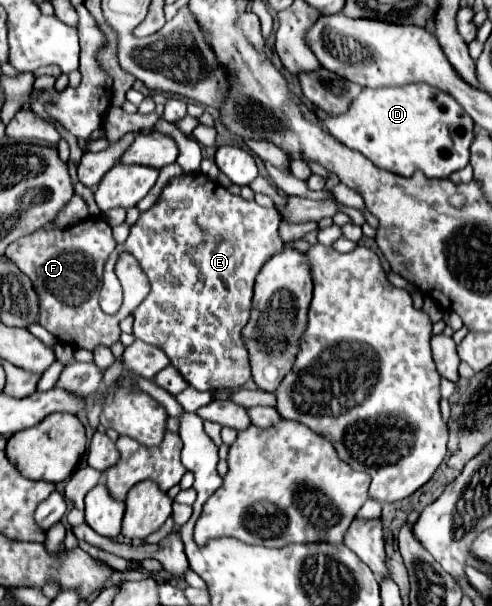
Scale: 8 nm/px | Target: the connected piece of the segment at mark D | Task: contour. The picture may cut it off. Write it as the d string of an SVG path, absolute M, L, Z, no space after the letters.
M408 84L398 88L374 88L374 90L364 88L346 114L334 116L326 114L320 108L314 108L314 112L328 126L330 134L334 134L336 140L340 140L352 150L362 152L368 160L372 160L374 166L406 178L412 176L416 170L422 170L422 174L428 178L448 178L452 172L464 168L470 158L470 144L474 140L472 118L450 94L432 88L428 84Z

